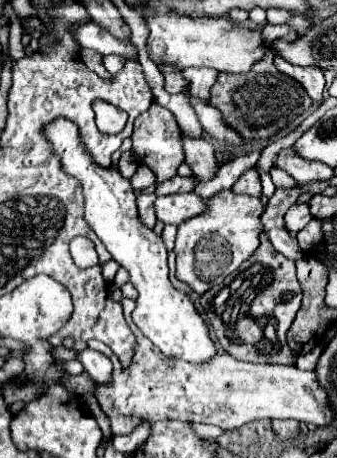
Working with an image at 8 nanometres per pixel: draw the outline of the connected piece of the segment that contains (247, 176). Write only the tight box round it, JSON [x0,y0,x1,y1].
[234,169,262,197]

